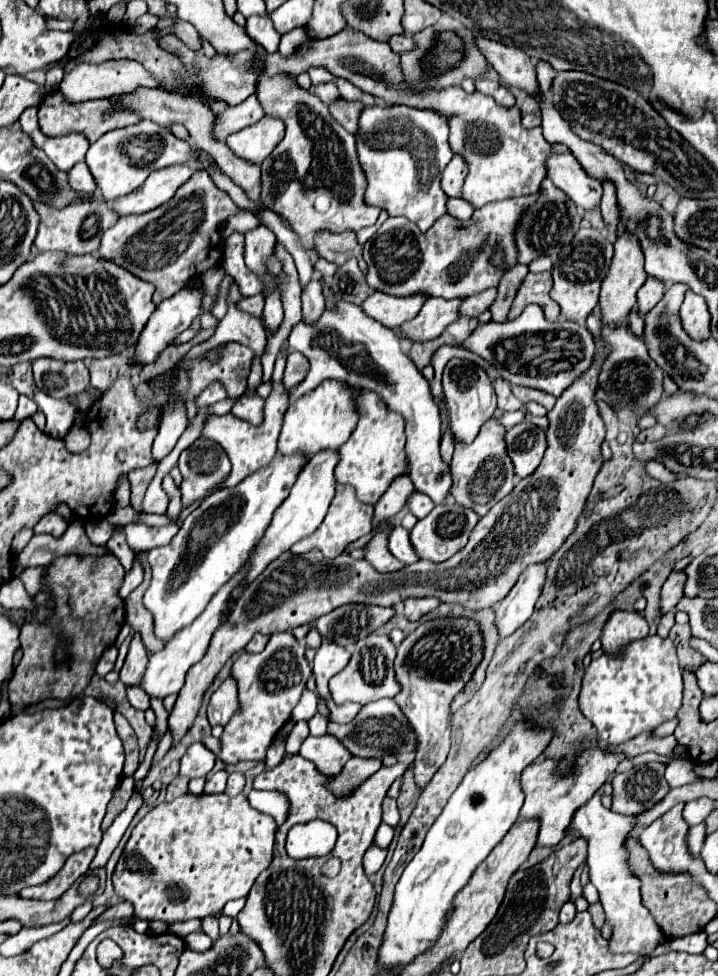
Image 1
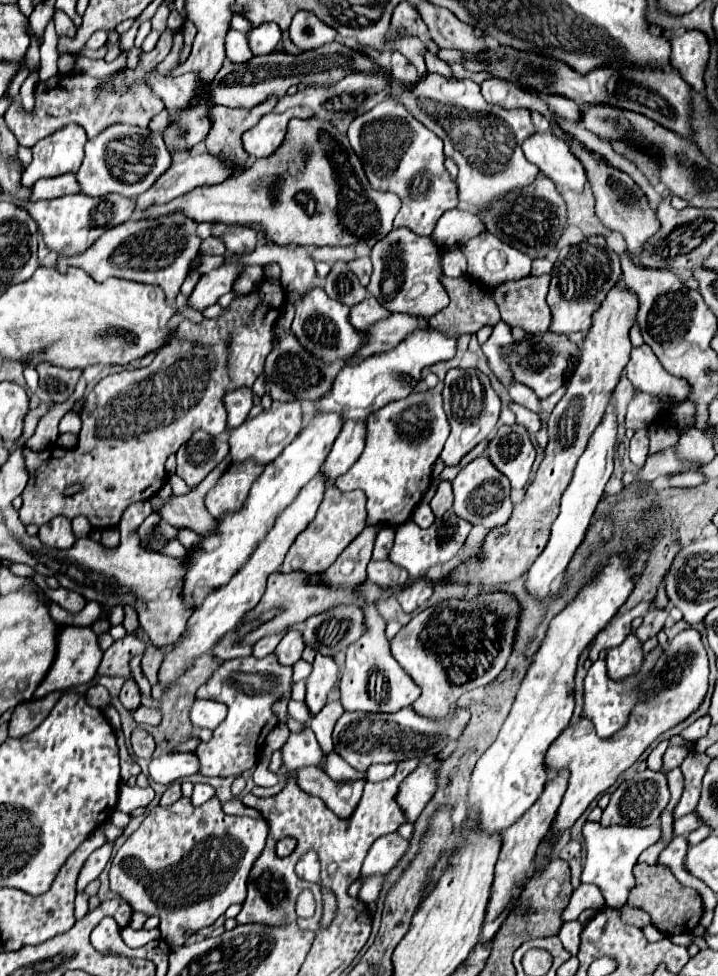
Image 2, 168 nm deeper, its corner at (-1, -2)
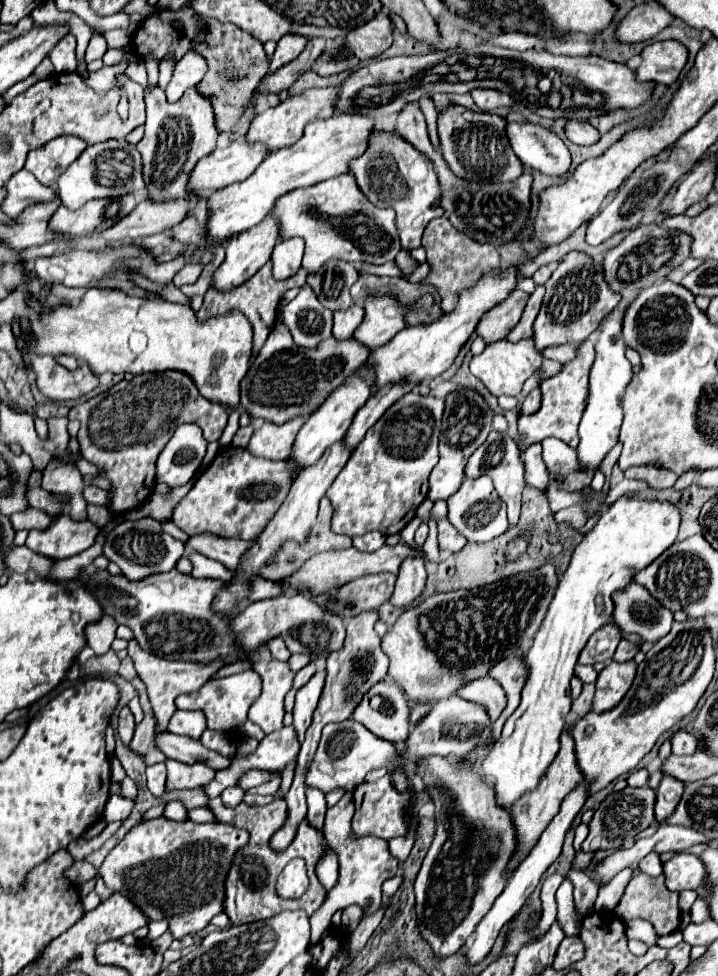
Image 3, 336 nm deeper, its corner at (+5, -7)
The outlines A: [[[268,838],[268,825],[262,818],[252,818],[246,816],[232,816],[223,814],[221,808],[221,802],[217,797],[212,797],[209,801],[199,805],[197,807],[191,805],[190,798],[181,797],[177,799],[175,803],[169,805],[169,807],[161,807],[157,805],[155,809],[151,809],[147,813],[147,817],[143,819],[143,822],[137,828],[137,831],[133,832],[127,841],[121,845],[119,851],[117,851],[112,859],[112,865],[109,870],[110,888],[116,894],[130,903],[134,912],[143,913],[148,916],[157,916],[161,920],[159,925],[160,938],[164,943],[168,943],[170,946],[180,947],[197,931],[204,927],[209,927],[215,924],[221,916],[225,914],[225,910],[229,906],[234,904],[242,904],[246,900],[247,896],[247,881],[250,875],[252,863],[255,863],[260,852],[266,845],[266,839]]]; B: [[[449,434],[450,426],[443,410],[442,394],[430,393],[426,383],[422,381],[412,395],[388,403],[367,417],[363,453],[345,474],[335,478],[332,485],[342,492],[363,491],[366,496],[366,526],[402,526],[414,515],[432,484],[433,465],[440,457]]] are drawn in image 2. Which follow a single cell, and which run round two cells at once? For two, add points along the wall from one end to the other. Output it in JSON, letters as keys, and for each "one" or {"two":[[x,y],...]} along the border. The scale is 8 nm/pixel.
{"A":"one","B":"one"}

